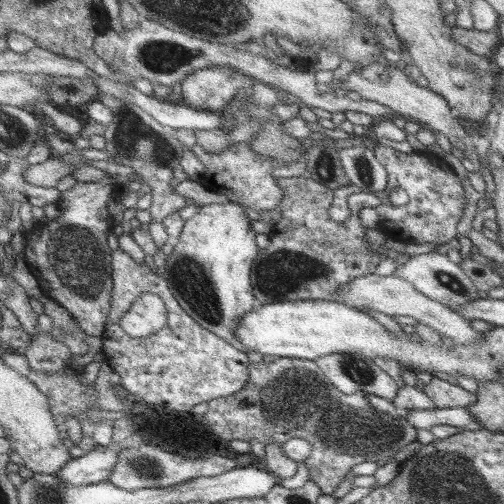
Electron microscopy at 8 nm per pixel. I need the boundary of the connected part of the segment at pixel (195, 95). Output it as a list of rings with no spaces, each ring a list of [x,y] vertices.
[[[229,66],[206,67],[191,72],[182,82],[182,102],[196,110],[221,112],[238,89],[250,88],[254,80]]]

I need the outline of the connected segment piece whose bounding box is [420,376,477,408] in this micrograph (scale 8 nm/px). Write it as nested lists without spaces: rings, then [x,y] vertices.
[[[434,376],[429,384],[420,385],[423,391],[435,402],[436,408],[464,408],[474,404],[476,393],[470,393],[459,385]]]

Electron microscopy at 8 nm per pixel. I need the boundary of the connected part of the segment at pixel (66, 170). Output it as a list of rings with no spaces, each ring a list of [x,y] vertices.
[[[52,157],[38,165],[24,170],[24,181],[30,185],[44,188],[55,188],[60,179],[74,173],[75,167],[66,163],[60,157]]]

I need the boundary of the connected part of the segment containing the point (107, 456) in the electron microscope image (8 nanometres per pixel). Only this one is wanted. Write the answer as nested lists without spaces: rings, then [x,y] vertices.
[[[96,447],[84,453],[84,456],[72,458],[60,472],[57,472],[56,477],[74,486],[108,481],[118,455],[118,449]]]

